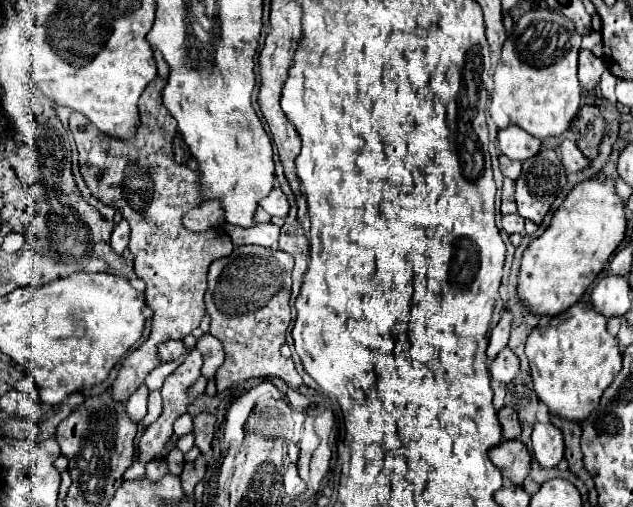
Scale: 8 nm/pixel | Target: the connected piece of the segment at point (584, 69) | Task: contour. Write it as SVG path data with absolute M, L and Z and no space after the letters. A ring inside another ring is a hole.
M589 49L579 51L579 83L585 89L595 89L601 73L607 69L603 59L597 59Z

